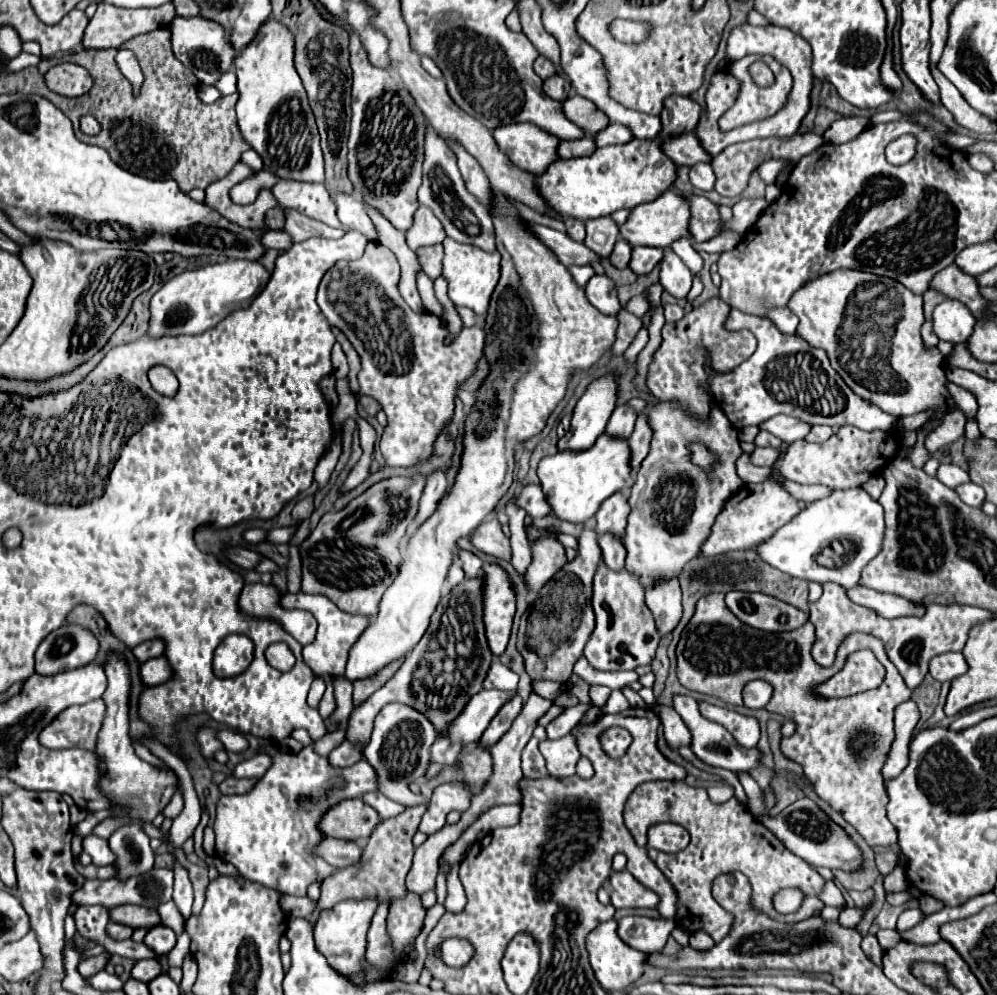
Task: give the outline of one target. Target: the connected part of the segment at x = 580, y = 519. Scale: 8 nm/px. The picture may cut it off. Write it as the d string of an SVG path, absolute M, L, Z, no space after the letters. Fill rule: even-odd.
M600 435L598 441L582 453L556 453L544 457L538 465L538 477L542 483L542 491L552 507L552 513L560 521L568 523L586 523L594 517L600 503L612 493L632 487L630 475L630 449L626 439L610 439Z

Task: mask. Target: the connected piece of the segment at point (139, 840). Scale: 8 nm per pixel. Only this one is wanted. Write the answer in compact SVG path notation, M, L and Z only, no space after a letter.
M126 825L112 833L108 839L112 843L112 851L116 853L118 877L132 877L152 869L154 865L154 851L150 847L150 839L142 833L138 825Z

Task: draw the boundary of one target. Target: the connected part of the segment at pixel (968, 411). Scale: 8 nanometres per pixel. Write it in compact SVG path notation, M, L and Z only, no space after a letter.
M949 383L948 389L950 391L950 394L956 401L956 404L960 407L960 409L962 409L962 411L964 411L967 420L973 418L975 419L978 404L974 395L954 383Z

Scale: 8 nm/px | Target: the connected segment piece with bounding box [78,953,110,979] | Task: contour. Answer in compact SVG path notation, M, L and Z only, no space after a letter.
M102 953L102 955L98 955L98 957L88 957L88 959L80 961L80 965L78 965L80 975L86 979L86 977L90 977L92 973L98 973L100 969L104 969L108 957L110 957L108 953Z

